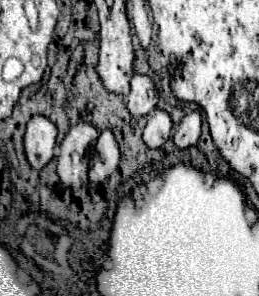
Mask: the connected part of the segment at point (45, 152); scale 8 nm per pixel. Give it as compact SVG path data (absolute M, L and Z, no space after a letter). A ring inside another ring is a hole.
M33 116L27 122L25 156L27 156L29 164L31 164L31 168L39 170L53 158L55 140L57 140L57 128L49 118Z

